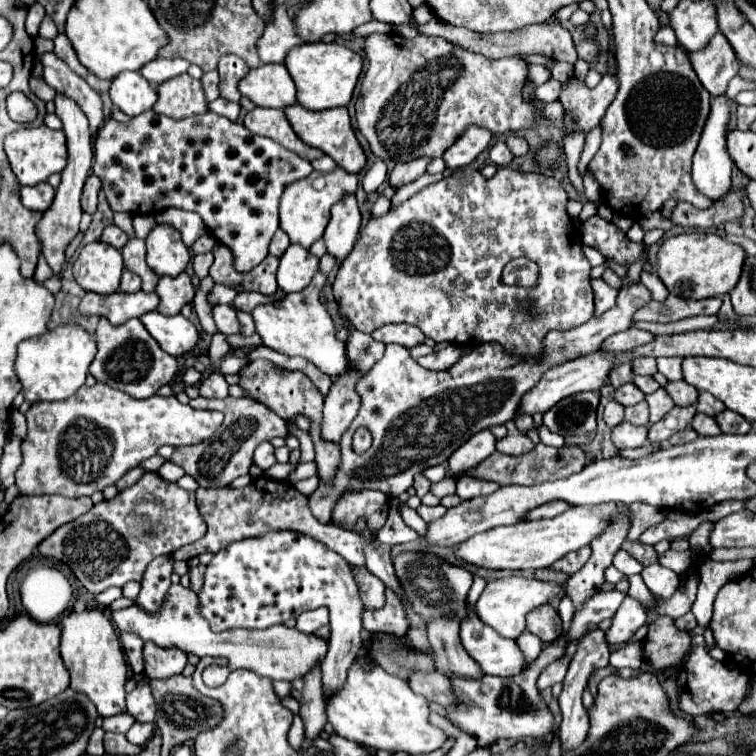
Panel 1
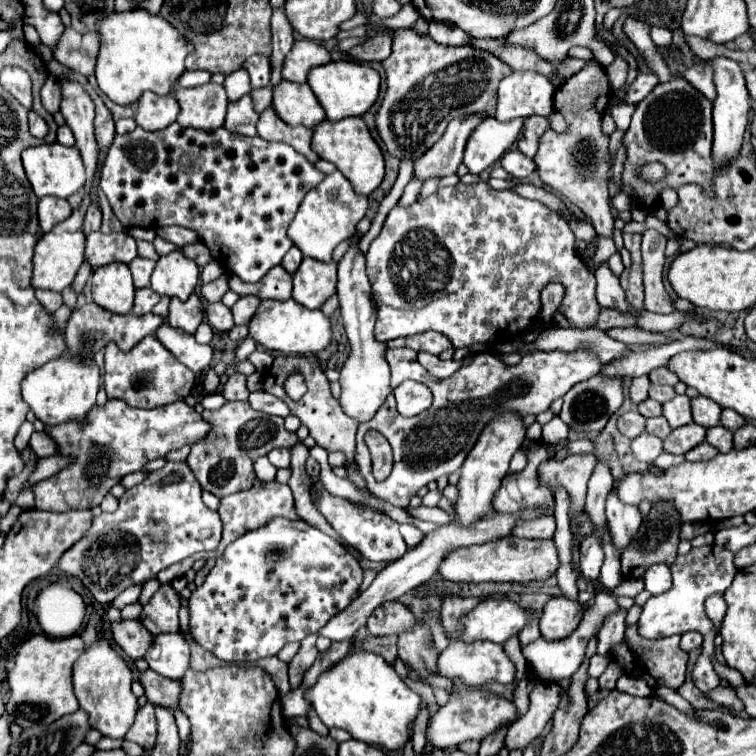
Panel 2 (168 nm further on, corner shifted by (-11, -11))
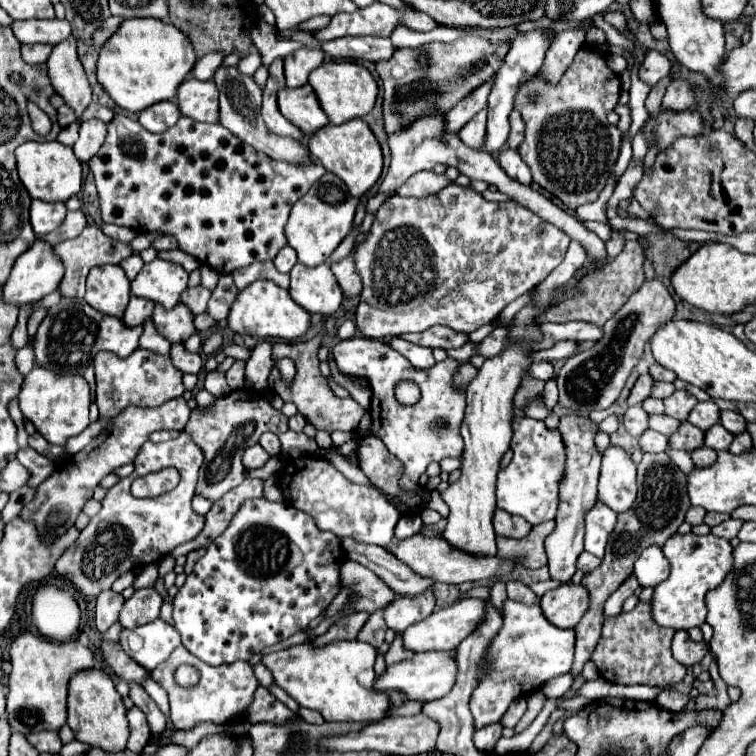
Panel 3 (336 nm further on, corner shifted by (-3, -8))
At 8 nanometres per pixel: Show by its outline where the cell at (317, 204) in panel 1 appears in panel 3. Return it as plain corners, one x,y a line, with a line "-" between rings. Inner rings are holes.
325,173
291,209
289,221
285,225
287,243
297,251
297,257
303,265
315,267
325,263
327,257
337,249
345,235
353,229
353,217
359,199
349,195
347,185
335,175

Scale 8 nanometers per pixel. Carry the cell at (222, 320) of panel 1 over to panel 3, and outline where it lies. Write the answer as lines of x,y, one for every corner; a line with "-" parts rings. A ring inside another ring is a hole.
201,285
199,287
187,287
183,291
181,303
187,305
193,311
193,315
197,315
197,313
205,313
209,297
211,297
211,291
205,289
205,287
201,287

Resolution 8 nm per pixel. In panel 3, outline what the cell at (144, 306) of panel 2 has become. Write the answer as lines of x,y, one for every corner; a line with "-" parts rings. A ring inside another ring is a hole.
131,297
127,309
125,309
125,317
123,323
127,327
137,327
143,325
153,313
153,303
147,299
139,299
139,297

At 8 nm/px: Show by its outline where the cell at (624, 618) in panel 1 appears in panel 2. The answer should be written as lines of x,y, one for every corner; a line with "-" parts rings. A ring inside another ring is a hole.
717,544
711,546
701,546
701,548
691,548
687,556
677,556
677,560
671,564
671,574
673,574
673,588
665,594
651,596
647,604
643,606
641,618
639,618
639,636
643,638
665,638
673,634
683,634
689,630
697,630
703,634
701,654
692,671
692,679
702,693
709,692
720,684
720,678
716,674
712,660
715,656
716,647
714,644
715,630
711,620
705,616
705,598
711,594
723,594
733,578
735,578
735,564
733,564
733,554

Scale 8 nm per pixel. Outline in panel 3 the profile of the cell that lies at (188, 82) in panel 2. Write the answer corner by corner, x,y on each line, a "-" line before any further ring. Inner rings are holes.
207,53
205,57
197,59
197,63
195,63
191,75
197,77
197,79
201,79
201,81
207,81
207,79
213,77
215,69
223,63
223,59
225,59
223,53

